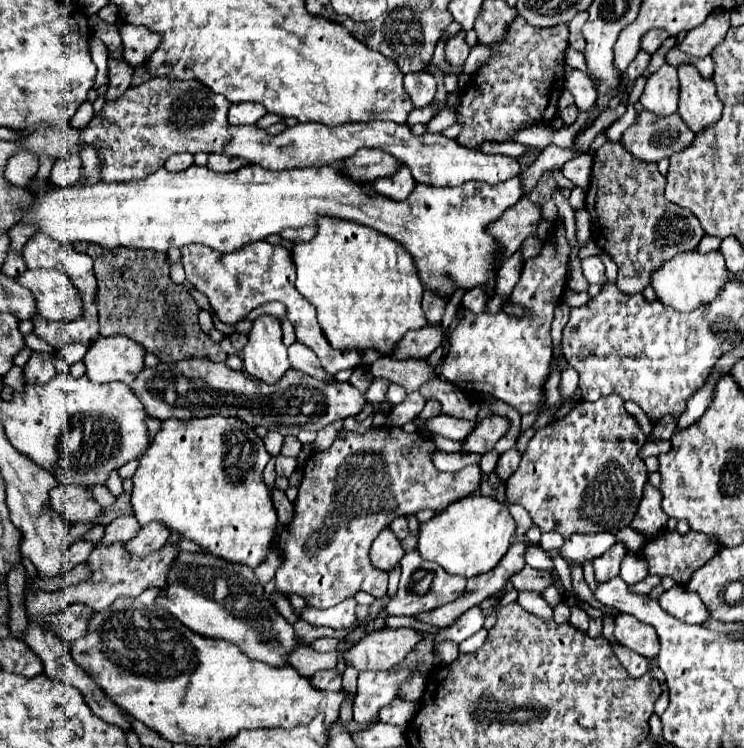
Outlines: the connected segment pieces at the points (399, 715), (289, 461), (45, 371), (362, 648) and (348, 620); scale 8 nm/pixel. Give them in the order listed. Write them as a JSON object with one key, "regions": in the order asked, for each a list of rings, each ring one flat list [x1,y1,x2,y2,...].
{"regions":[[[395,699,389,705,381,707,377,713,377,721,387,723,387,725,399,725,399,727,407,727,411,723,411,717,415,717,415,709,419,705,405,701,405,699]],[[277,455,275,457,275,471,277,471,277,475,289,477,295,469,297,469,297,461,293,457,285,457,285,455]],[[33,353,31,359,27,361,27,365,23,367,25,373,25,383,35,383,35,385,43,385,47,381,51,381,57,371,53,367,53,355,51,353]],[[381,629,363,637,343,659,357,671,385,671,401,663,419,641,421,633,415,629]],[[347,599,331,609,315,609,305,605,301,611,301,619,311,625,323,625,333,629,351,629,355,625,355,599]]]}

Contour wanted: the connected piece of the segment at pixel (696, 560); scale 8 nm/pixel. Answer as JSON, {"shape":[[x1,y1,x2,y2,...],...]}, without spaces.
{"shape":[[665,531,659,541,643,547,643,557,649,563,649,575,671,577,675,583,687,583,691,573,705,565,719,545,709,537,689,531,685,537,679,533]]}

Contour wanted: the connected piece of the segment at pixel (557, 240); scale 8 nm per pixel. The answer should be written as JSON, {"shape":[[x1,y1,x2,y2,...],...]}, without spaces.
{"shape":[[555,227,553,233,555,233,555,237,547,237,541,255,535,259,529,259,523,265,521,279,511,293,511,301,515,301,517,305,523,305,527,309,527,317,521,317,521,319,519,317,507,317,503,311,499,311,497,315,479,313,479,317,471,317,471,313,459,311,457,325,449,337,449,351,447,351,447,357,443,359,443,365,441,365,443,379,453,383,455,387,459,387,461,391,485,393,489,397,495,397,499,401,513,405,521,415,531,413,535,409,535,405,541,399,543,385,549,377,551,351,553,351,549,331,551,331,551,321,553,321,553,309,557,305,557,279,559,279,559,299,563,295,563,287,567,281,567,263,569,263,569,251,571,249,569,249,563,227]]}

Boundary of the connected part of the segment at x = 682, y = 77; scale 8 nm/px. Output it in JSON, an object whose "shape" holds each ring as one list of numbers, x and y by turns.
{"shape":[[691,65,679,67,679,115,683,123,697,135,721,119,723,103,715,93,715,83,711,79,699,77,699,71]]}

